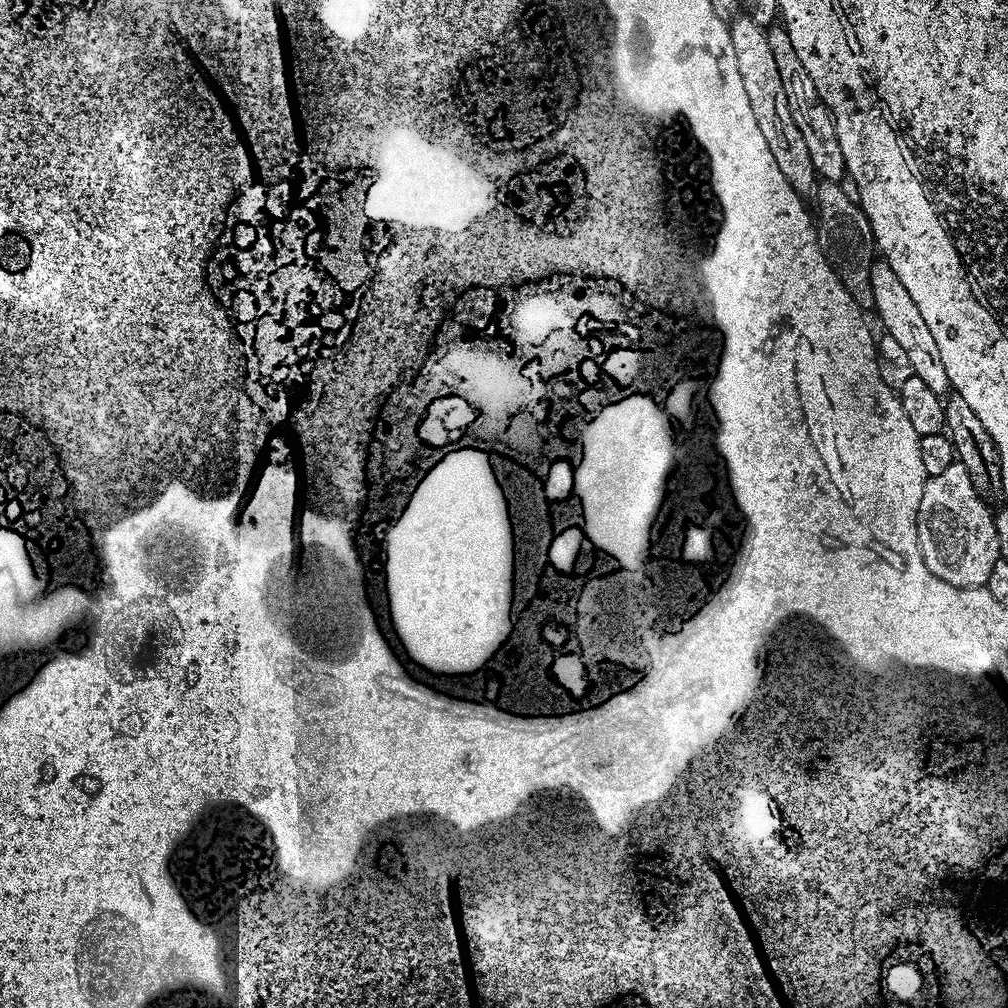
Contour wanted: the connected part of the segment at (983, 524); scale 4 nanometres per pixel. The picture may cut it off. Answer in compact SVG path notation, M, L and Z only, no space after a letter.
M953 462L942 470L942 474L934 474L924 481L922 502L918 502L916 511L916 533L918 546L922 554L922 562L926 562L926 570L950 586L959 588L982 588L987 585L990 570L994 570L1000 559L998 550L998 534L994 530L994 512L985 497L977 491L974 482L970 482L970 474L966 474L966 466Z

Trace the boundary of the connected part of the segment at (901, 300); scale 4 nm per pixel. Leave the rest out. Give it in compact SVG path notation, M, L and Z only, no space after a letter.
M887 262L873 263L868 270L868 285L872 287L870 297L871 307L876 307L876 316L880 319L883 331L898 346L902 346L902 354L906 354L906 362L910 362L912 375L922 378L926 386L934 394L943 397L949 391L950 385L948 375L942 366L942 358L938 354L938 346L934 346L935 338L931 337L930 329L922 319L922 314L918 314L918 306L914 306L912 295L907 293L902 282L898 282L898 276Z

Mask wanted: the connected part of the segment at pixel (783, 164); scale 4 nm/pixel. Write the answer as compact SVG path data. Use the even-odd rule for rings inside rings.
M737 15L730 24L730 48L734 53L736 69L742 78L742 90L746 90L746 98L752 111L752 123L758 126L762 138L766 138L766 146L770 146L770 154L774 158L778 170L782 170L782 174L788 179L789 186L795 192L807 194L812 188L812 183L817 183L818 177L814 169L812 169L810 154L806 150L806 142L802 142L802 134L796 128L793 109L791 107L788 109L787 102L783 100L784 84L780 81L779 70L776 69L776 56L772 53L772 48L768 45L767 38L760 33L760 29L762 29L761 25L754 21L751 15Z

